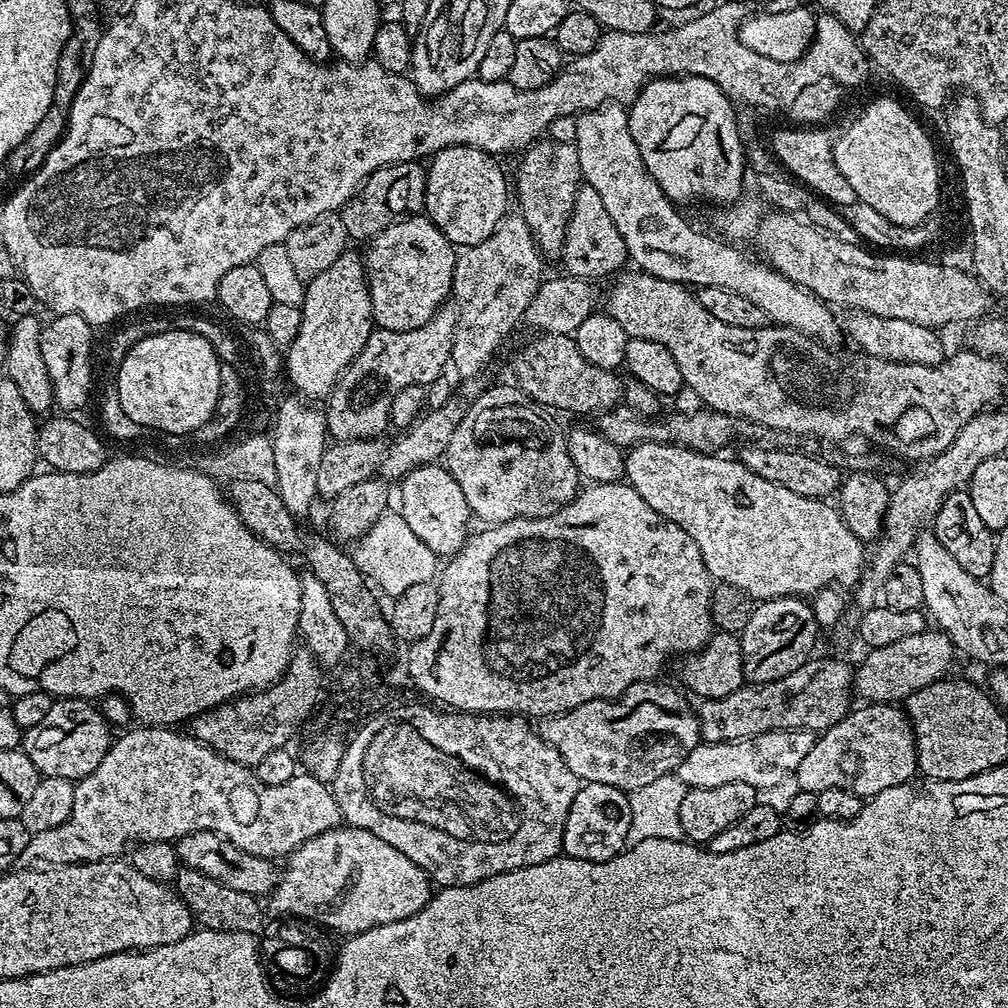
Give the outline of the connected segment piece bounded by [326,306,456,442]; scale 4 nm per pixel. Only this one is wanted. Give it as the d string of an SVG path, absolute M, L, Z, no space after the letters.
M441 306L436 315L414 330L373 330L366 346L352 360L352 365L340 375L340 380L327 399L327 435L333 441L371 440L389 431L388 415L398 390L415 384L429 385L445 375L452 359L452 343L456 329L456 310Z

